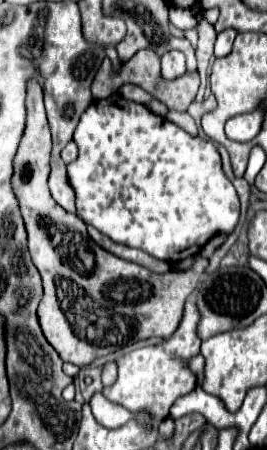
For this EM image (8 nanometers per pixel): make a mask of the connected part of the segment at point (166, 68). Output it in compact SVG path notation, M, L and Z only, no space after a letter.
M167 52L161 57L161 73L165 79L177 79L186 72L186 59L182 52Z

